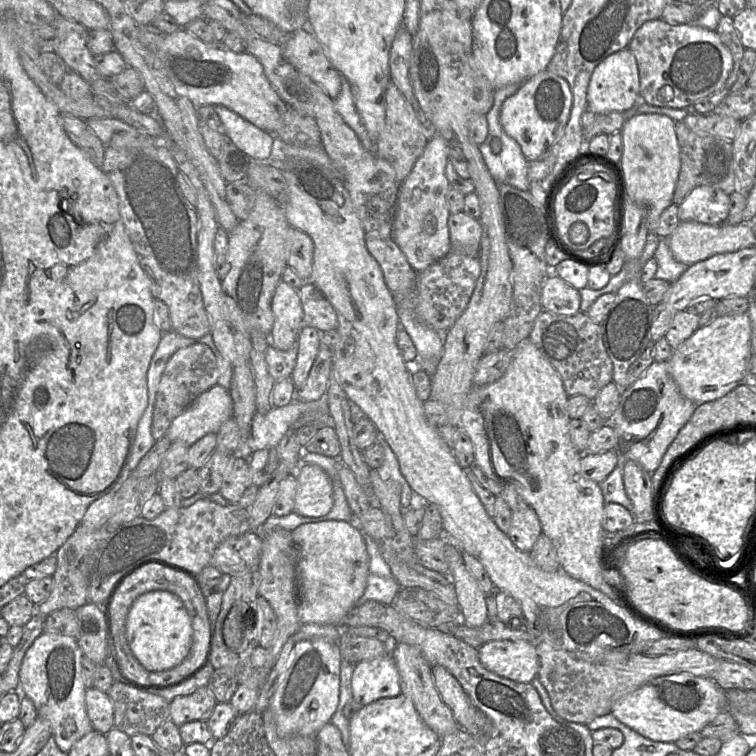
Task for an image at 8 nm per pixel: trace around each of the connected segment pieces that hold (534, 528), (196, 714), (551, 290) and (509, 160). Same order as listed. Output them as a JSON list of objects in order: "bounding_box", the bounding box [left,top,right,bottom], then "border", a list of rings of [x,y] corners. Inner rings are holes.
[{"bounding_box":[508,505,541,553],"border":[[[527,505],[512,511],[508,535],[519,550],[530,553],[541,534],[541,523],[533,508]]]},{"bounding_box":[169,686,215,727],"border":[[[203,686],[190,695],[174,698],[169,704],[169,720],[178,727],[185,723],[207,720],[215,705],[212,691]]]},{"bounding_box":[541,275,581,316],"border":[[[550,275],[542,287],[541,303],[543,310],[572,316],[580,312],[581,295],[558,275]]]},{"bounding_box":[479,84,529,191],"border":[[[509,84],[495,90],[493,106],[485,114],[488,120],[488,134],[485,141],[479,145],[479,150],[497,185],[508,184],[519,190],[529,191],[527,178],[529,163],[520,145],[506,134],[499,119],[503,102],[516,93],[522,84]],[[494,138],[498,138],[501,142],[499,153],[492,151],[491,142]]]}]

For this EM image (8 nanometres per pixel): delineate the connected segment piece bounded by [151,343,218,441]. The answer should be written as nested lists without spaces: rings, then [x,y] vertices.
[[[195,343],[179,349],[167,362],[158,385],[153,410],[151,432],[155,441],[166,436],[173,420],[179,416],[198,396],[217,383],[217,361],[211,349]]]

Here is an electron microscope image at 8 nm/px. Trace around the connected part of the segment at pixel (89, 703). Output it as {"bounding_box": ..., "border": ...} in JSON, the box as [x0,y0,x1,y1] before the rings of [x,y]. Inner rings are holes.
{"bounding_box":[85,687,114,734],"border":[[[93,687],[87,688],[85,706],[94,731],[106,734],[114,728],[113,703],[107,692]]]}

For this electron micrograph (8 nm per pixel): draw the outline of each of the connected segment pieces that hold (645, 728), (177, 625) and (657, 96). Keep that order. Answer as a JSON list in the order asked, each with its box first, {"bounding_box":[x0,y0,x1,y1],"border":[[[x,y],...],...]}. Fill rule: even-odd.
[{"bounding_box":[611,673,727,743],"border":[[[679,673],[655,678],[641,686],[619,700],[611,714],[650,740],[675,743],[700,731],[723,711],[727,711],[726,696],[714,679]]]},{"bounding_box":[126,591,192,671],"border":[[[150,591],[139,596],[129,609],[126,639],[137,661],[150,671],[165,671],[179,665],[189,653],[192,626],[182,601],[168,591]]]},{"bounding_box":[628,18,732,109],"border":[[[662,18],[647,21],[636,31],[628,49],[638,65],[640,99],[651,106],[689,109],[698,100],[720,90],[732,69],[732,54],[717,32],[696,23],[670,24]]]}]

